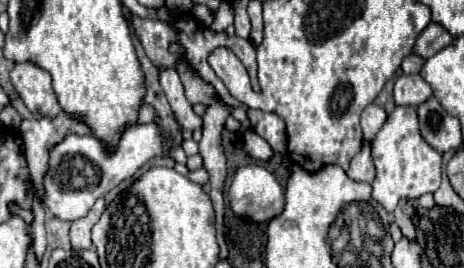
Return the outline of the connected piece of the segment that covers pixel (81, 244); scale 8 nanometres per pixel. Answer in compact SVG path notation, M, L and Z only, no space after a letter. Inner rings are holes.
M99 199L85 217L71 223L71 245L73 245L73 249L91 249L93 247L91 229L95 225L95 221L99 221L103 209L105 209L105 199Z

